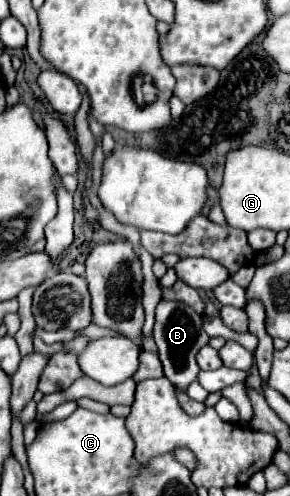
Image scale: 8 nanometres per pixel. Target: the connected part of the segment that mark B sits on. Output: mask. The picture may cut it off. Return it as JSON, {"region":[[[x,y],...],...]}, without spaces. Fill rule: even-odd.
{"region":[[[160,300],[160,304],[156,306],[154,342],[158,346],[158,358],[164,366],[164,376],[172,384],[186,388],[190,382],[196,380],[196,376],[200,372],[200,368],[196,364],[196,354],[200,352],[202,346],[206,346],[210,342],[210,336],[202,330],[202,316],[200,314],[192,312],[192,308],[188,308],[188,304]]]}

